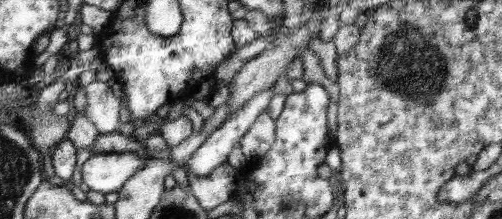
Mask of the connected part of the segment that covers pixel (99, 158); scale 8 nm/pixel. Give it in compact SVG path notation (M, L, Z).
M134 152L93 153L81 166L83 183L104 195L117 192L147 162L148 160L143 160L142 156Z

